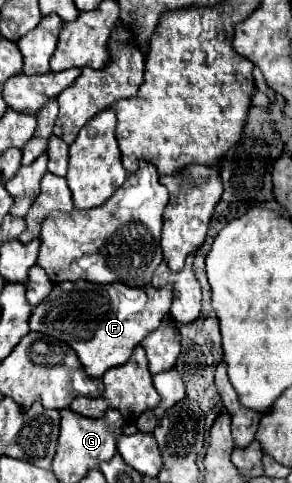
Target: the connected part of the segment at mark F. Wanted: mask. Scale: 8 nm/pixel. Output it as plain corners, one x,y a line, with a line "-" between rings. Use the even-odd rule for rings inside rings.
84,279
80,283
54,283
48,299
32,309
30,331
40,331
66,341
78,353
84,371
90,377
102,377
110,367
120,367
128,361
134,347
162,323
164,315
170,311
170,303
172,287
124,287
122,283
108,283
108,287
100,287
98,283
84,283

